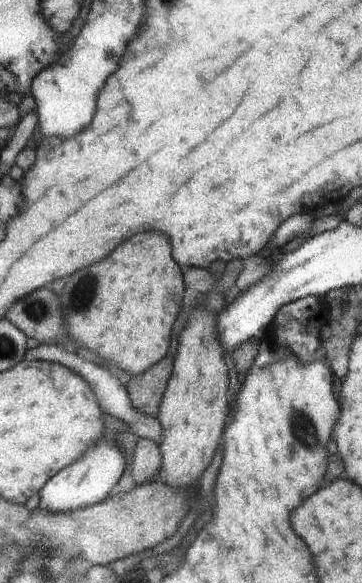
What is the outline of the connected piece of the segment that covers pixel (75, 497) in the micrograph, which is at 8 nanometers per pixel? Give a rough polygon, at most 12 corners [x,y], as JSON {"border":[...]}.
{"border":[[106,433],[39,493],[42,510],[106,501],[127,469]]}

